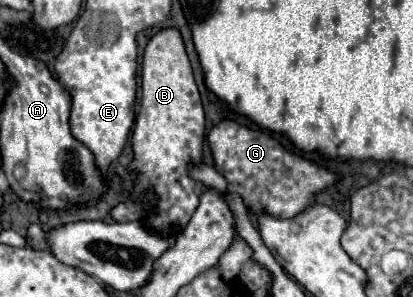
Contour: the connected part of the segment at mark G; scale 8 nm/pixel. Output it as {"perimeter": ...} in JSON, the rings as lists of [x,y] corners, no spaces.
{"perimeter":[[[222,121],[208,133],[208,143],[214,155],[218,173],[228,181],[228,191],[238,193],[246,207],[254,213],[270,213],[278,219],[290,219],[310,205],[310,197],[336,181],[328,169],[306,161],[300,155],[288,153],[266,131],[252,131],[236,121]]]}

